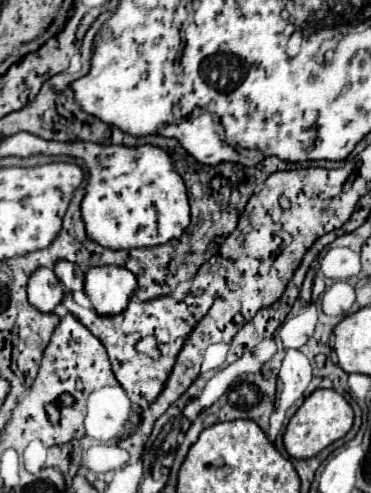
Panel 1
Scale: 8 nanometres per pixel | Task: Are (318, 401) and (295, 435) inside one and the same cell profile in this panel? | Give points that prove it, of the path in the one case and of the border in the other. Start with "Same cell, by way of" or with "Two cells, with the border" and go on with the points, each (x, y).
Same cell, by way of (310, 438), (300, 440)

